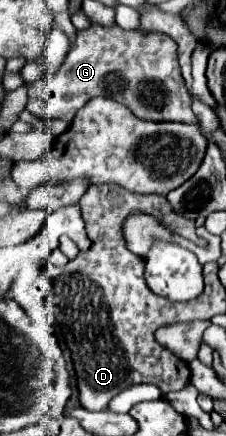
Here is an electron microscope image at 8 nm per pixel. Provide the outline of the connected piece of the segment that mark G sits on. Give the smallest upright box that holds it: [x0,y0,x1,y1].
[26,25,198,123]

